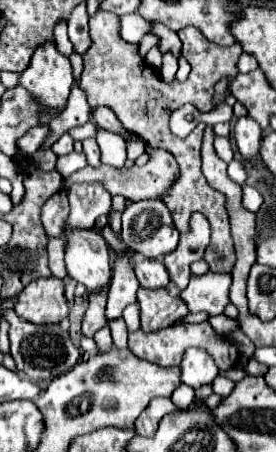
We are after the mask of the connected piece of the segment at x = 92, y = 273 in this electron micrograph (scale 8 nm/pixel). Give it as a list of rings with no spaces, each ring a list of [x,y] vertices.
[[[74,228],[64,246],[64,262],[68,278],[84,284],[88,292],[102,290],[110,284],[110,248],[96,230]]]

